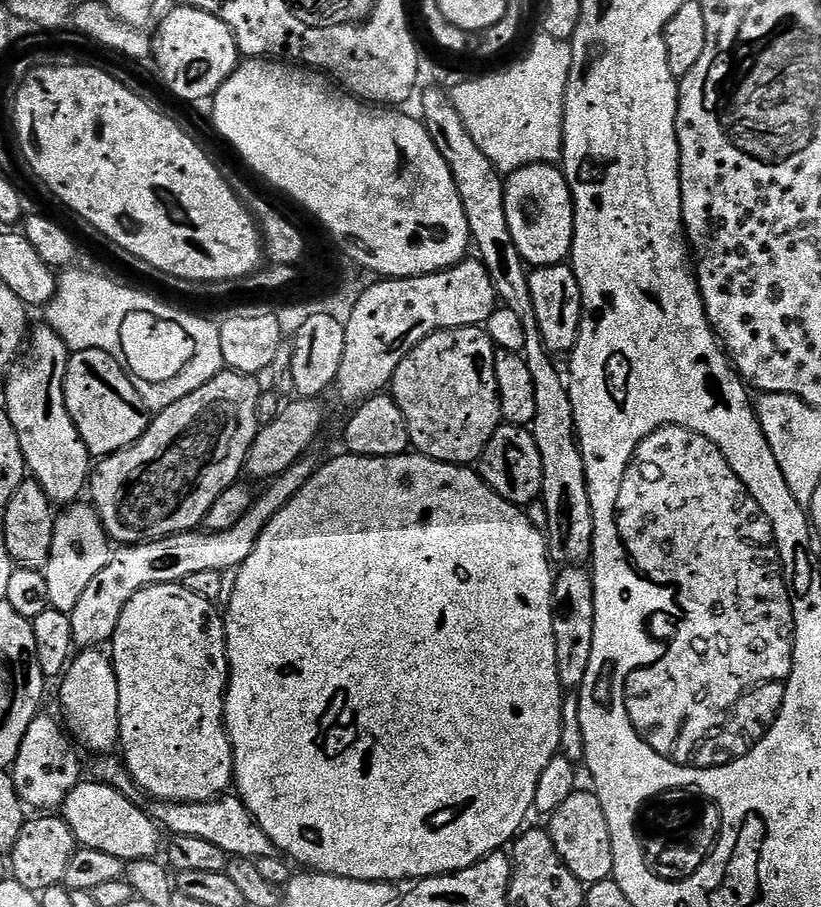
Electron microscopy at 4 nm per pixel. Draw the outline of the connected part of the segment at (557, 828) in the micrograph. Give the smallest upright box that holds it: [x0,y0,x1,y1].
[546,790,614,886]

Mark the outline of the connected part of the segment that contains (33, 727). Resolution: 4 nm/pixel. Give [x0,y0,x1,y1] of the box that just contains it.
[10,714,82,810]

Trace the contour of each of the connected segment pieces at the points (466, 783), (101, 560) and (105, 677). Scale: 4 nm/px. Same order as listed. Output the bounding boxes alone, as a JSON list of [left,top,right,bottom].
[[223,454,564,882],[42,502,114,614],[60,649,120,756]]

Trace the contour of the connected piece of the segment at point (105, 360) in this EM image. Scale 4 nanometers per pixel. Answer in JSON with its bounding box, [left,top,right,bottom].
[64,350,150,458]

